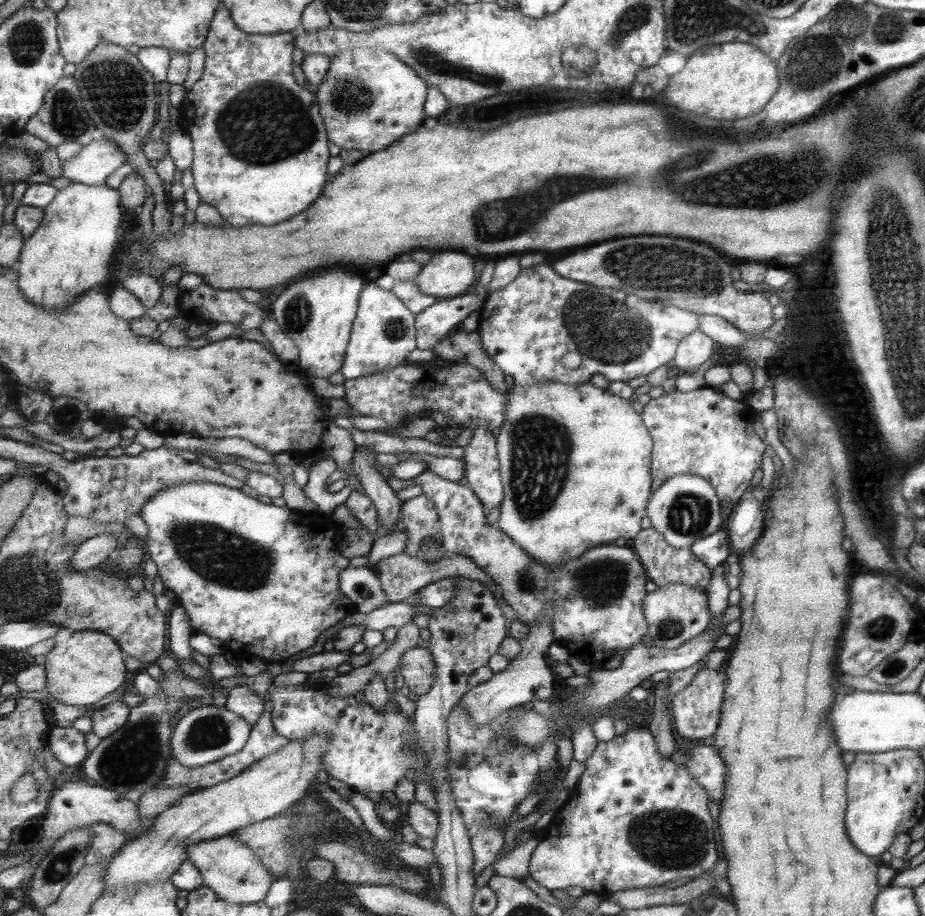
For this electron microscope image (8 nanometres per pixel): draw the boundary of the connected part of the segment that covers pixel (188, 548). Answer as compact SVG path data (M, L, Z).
M184 482L166 488L144 504L140 514L147 521L150 528L147 550L150 557L158 566L158 574L168 590L177 594L178 601L186 608L190 616L191 626L195 632L209 634L211 638L219 638L239 660L258 658L266 663L282 663L291 656L299 654L315 646L317 638L337 624L345 616L345 596L339 594L337 588L337 574L349 566L349 557L341 556L338 549L338 539L344 529L337 526L333 520L317 512L296 512L289 507L265 504L245 494L242 489L232 488L215 482Z

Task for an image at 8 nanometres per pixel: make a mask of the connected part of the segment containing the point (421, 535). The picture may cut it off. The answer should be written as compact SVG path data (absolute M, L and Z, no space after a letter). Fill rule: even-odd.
M423 493L401 503L401 522L403 531L407 532L407 555L427 562L426 556L420 554L420 544L427 539L437 539L440 526L433 502Z

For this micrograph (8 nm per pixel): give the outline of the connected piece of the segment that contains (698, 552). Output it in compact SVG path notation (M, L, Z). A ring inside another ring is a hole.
M719 530L699 538L693 542L689 549L699 558L705 566L710 570L717 568L725 558L729 557L729 542L727 542L727 534Z

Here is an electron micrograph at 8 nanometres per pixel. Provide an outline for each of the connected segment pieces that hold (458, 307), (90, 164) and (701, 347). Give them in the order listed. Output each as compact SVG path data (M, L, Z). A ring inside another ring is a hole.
M467 294L451 299L441 299L415 315L415 342L419 350L429 350L460 327L460 322L480 306L481 300Z
M104 136L87 146L83 145L79 153L63 162L63 177L87 186L102 186L107 182L109 175L124 164L129 164L129 156L121 150L115 141Z
M696 330L679 341L670 367L673 375L689 373L705 367L712 359L713 341L701 331Z

